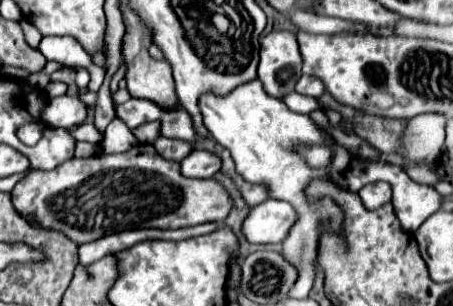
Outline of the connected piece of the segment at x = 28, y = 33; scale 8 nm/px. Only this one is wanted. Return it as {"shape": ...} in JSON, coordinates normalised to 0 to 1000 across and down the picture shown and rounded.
{"shape":[[[46,65],[42,78],[46,78],[46,98],[51,98],[51,111],[55,111],[55,137],[60,137],[64,150],[82,157],[82,144],[86,144],[86,131],[91,131],[95,118],[82,111],[82,98],[73,98],[73,85],[64,85],[55,65]]]}

